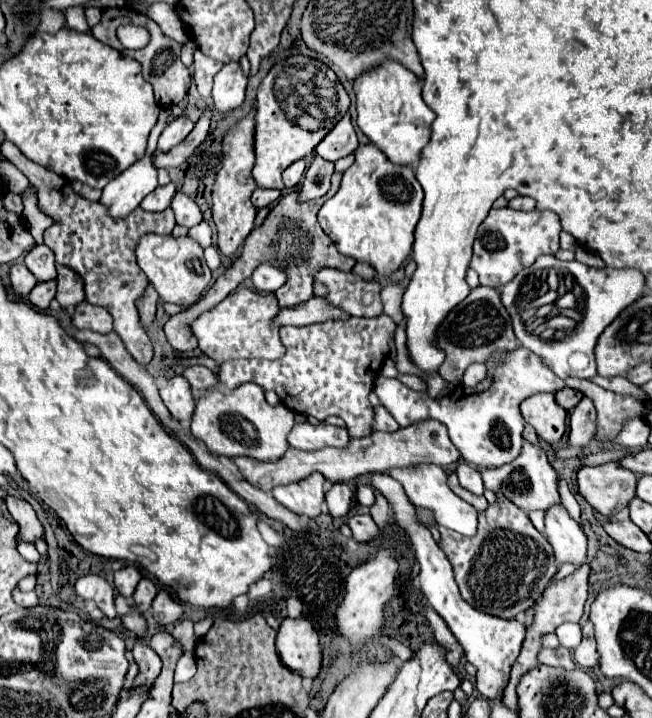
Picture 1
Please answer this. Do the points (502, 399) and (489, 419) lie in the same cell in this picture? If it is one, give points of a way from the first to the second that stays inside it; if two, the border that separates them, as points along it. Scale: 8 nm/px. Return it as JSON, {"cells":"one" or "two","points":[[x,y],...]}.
{"cells":"one","points":[[490,406]]}

